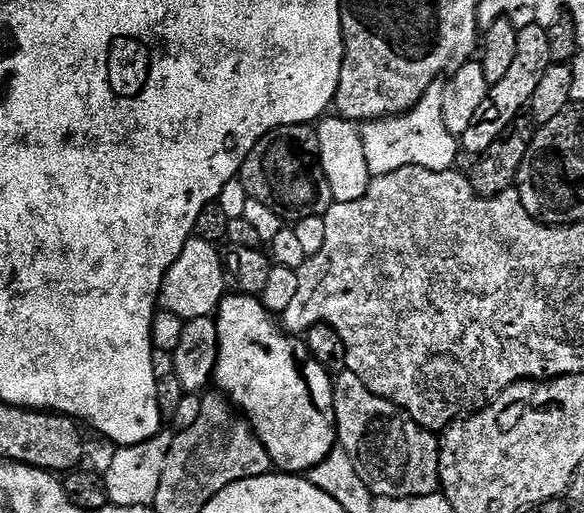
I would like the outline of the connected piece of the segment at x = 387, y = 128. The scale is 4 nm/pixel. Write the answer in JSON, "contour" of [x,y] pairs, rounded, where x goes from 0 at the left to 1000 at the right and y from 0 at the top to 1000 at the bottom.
{"contour":[[[745,164],[699,220],[688,220],[685,228],[656,228],[651,236],[634,236],[616,246],[622,302],[627,304],[628,326],[639,345],[654,345],[705,322],[757,337],[784,320],[784,269],[771,263],[755,230],[757,179],[757,168]]]}

